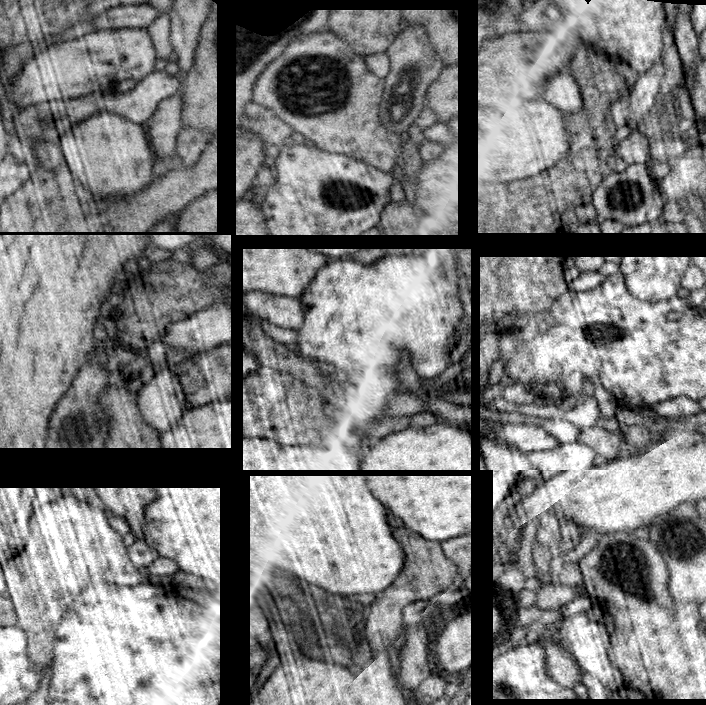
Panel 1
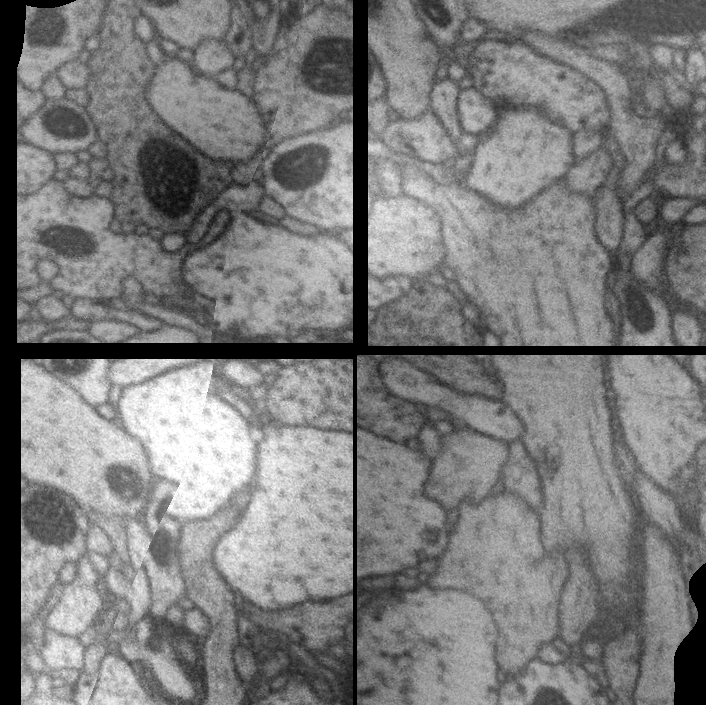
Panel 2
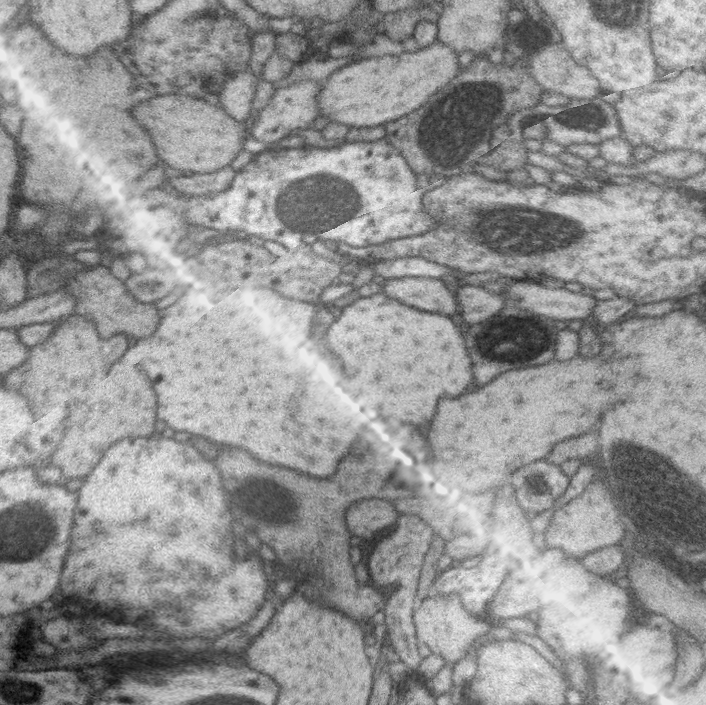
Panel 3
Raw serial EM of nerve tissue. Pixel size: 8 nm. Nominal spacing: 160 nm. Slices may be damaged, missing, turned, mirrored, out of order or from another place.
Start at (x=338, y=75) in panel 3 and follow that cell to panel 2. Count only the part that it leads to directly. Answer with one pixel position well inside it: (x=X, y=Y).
(x=224, y=125)

